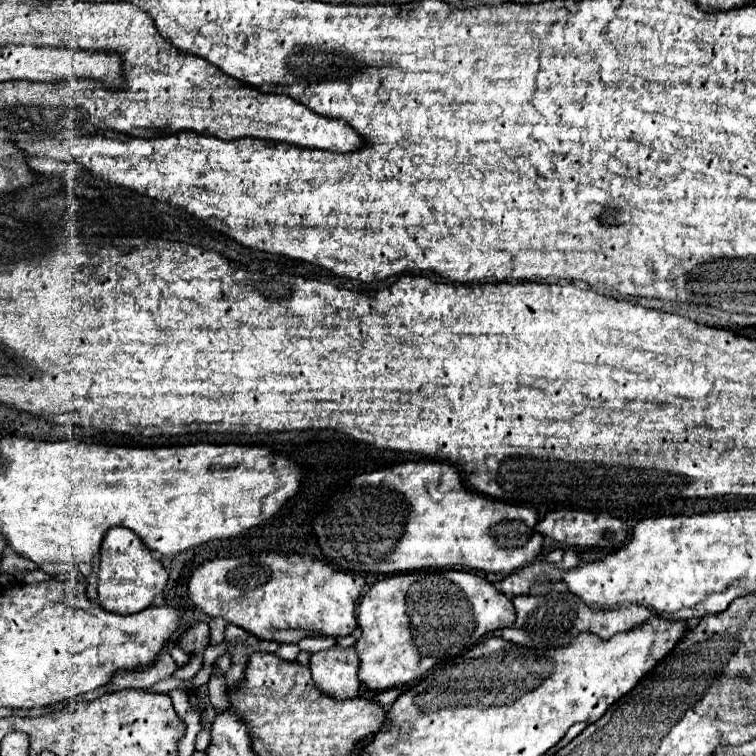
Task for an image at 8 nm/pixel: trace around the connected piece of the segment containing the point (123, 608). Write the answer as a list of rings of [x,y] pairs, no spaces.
[[[110,528],[100,548],[100,570],[98,570],[98,604],[116,614],[136,614],[148,608],[154,598],[164,590],[168,572],[152,558],[148,548],[128,528]]]

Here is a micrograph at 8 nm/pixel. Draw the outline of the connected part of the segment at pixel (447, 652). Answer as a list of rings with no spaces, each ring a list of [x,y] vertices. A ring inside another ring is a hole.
[[[418,570],[388,576],[376,582],[364,596],[358,606],[358,624],[362,636],[356,642],[360,656],[360,680],[370,690],[388,690],[404,686],[422,674],[426,674],[438,660],[446,656],[456,656],[474,648],[484,634],[506,628],[516,620],[514,606],[508,596],[498,592],[494,584],[486,578],[476,576],[464,570]]]

